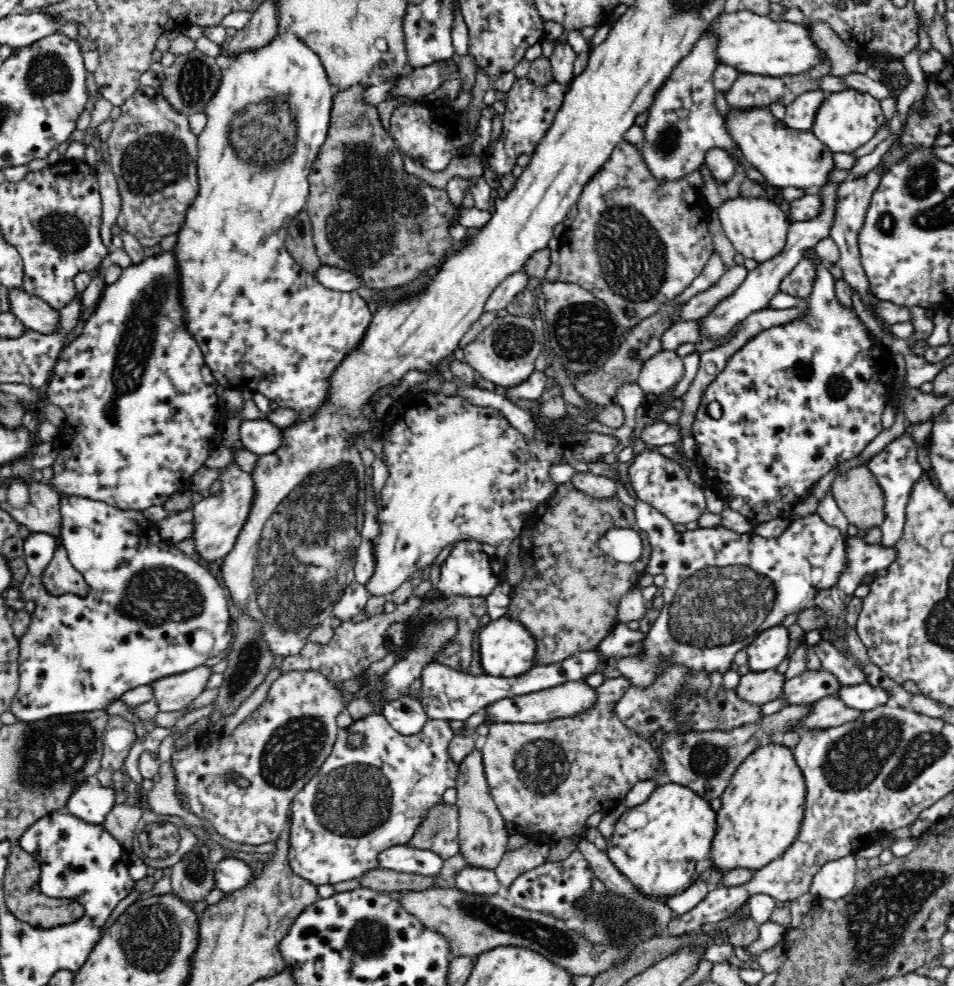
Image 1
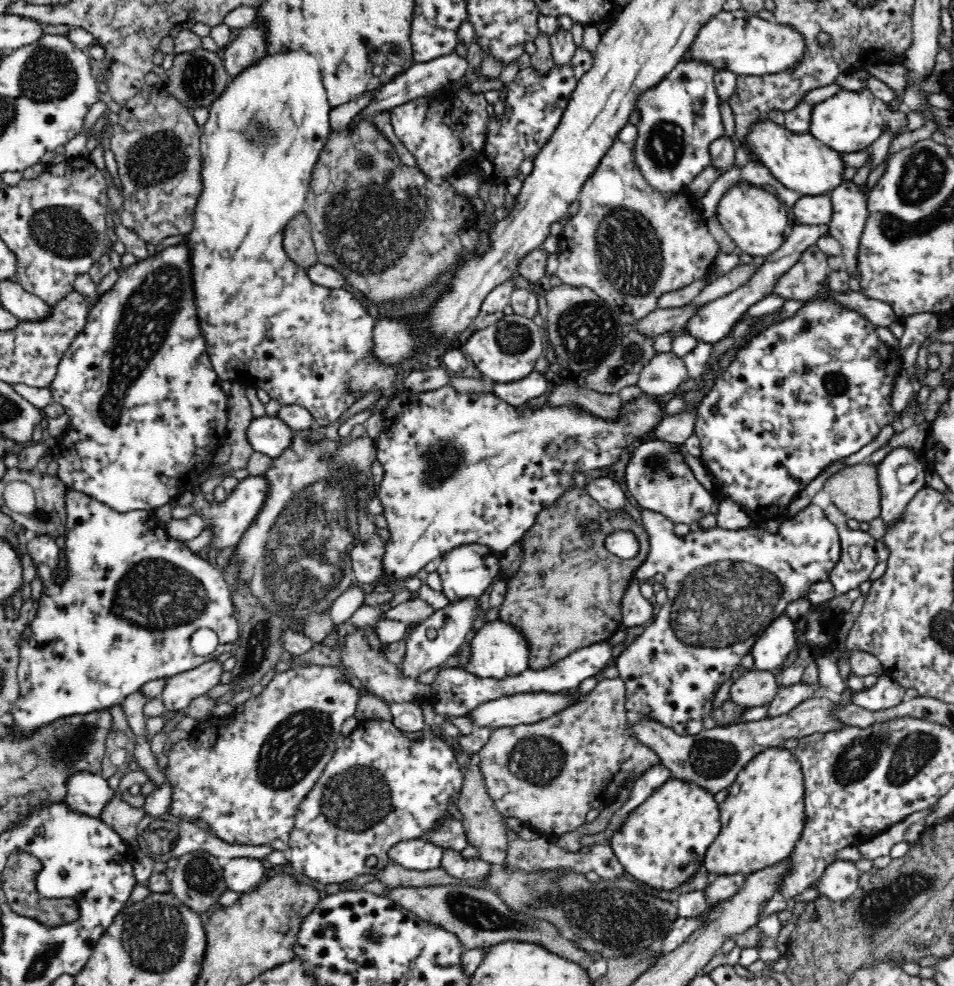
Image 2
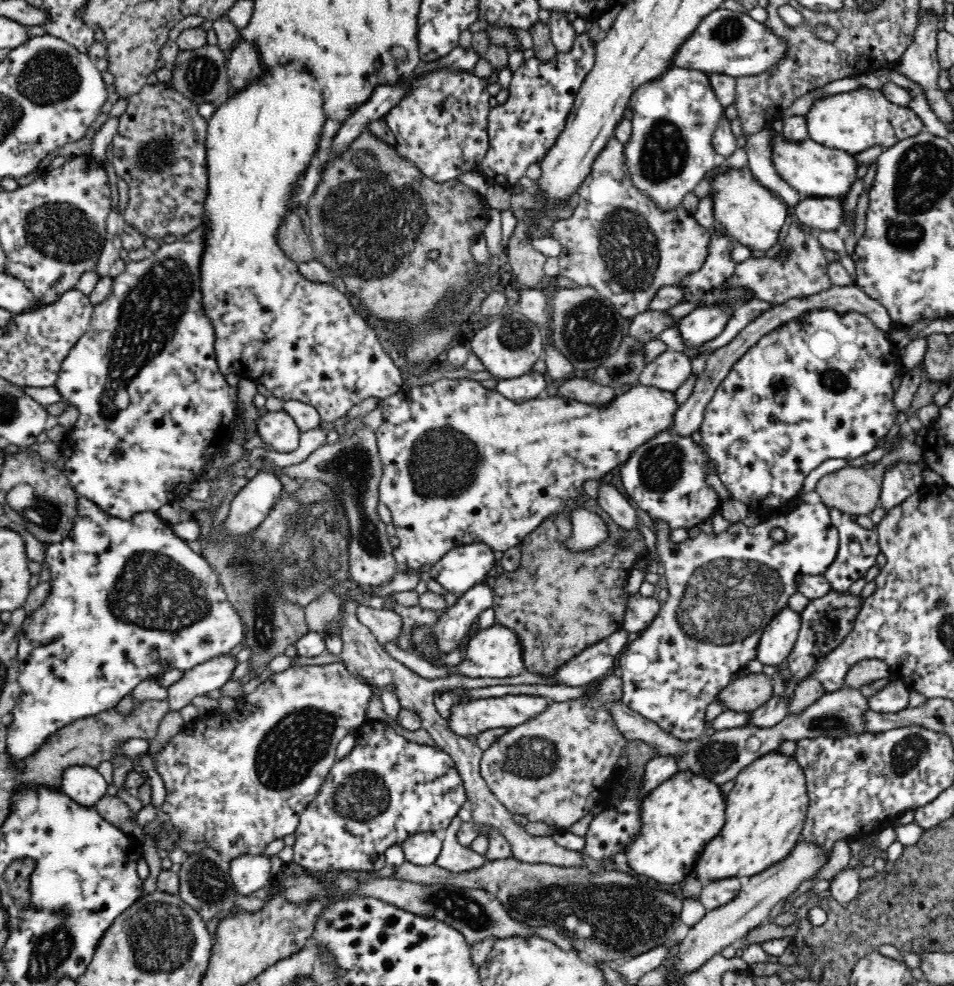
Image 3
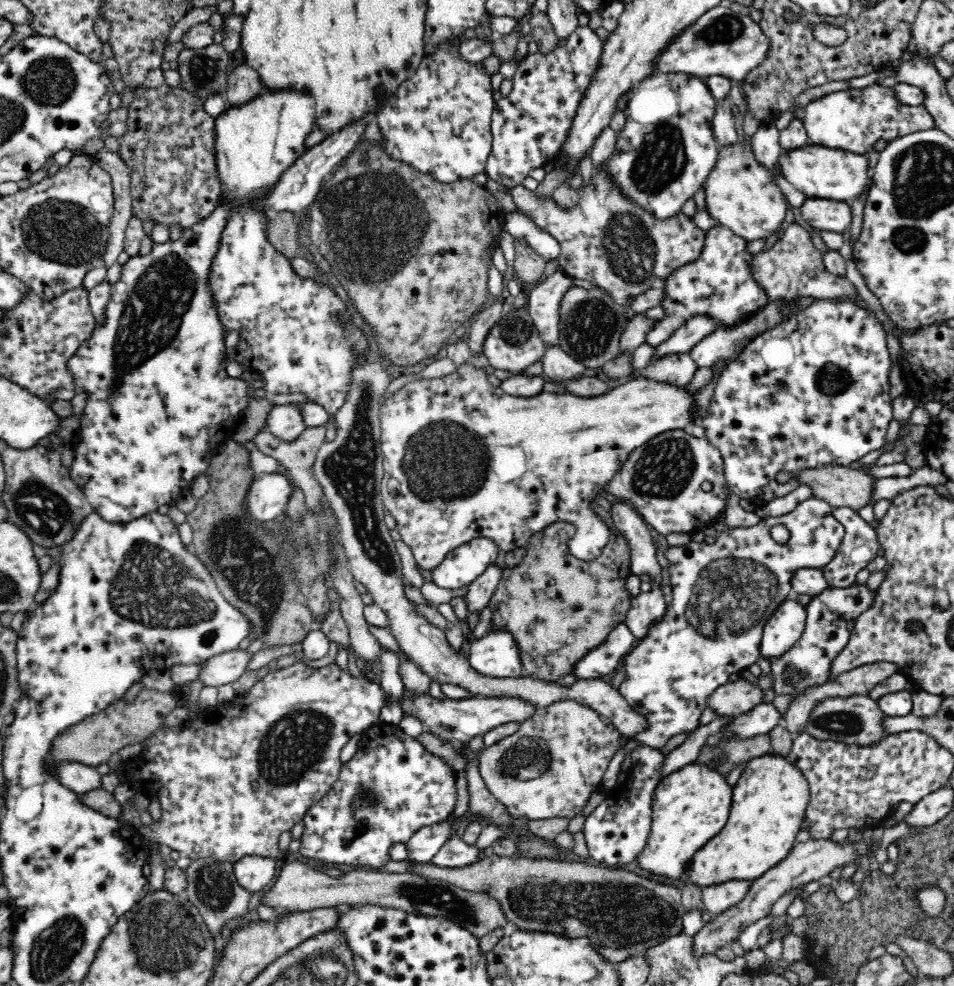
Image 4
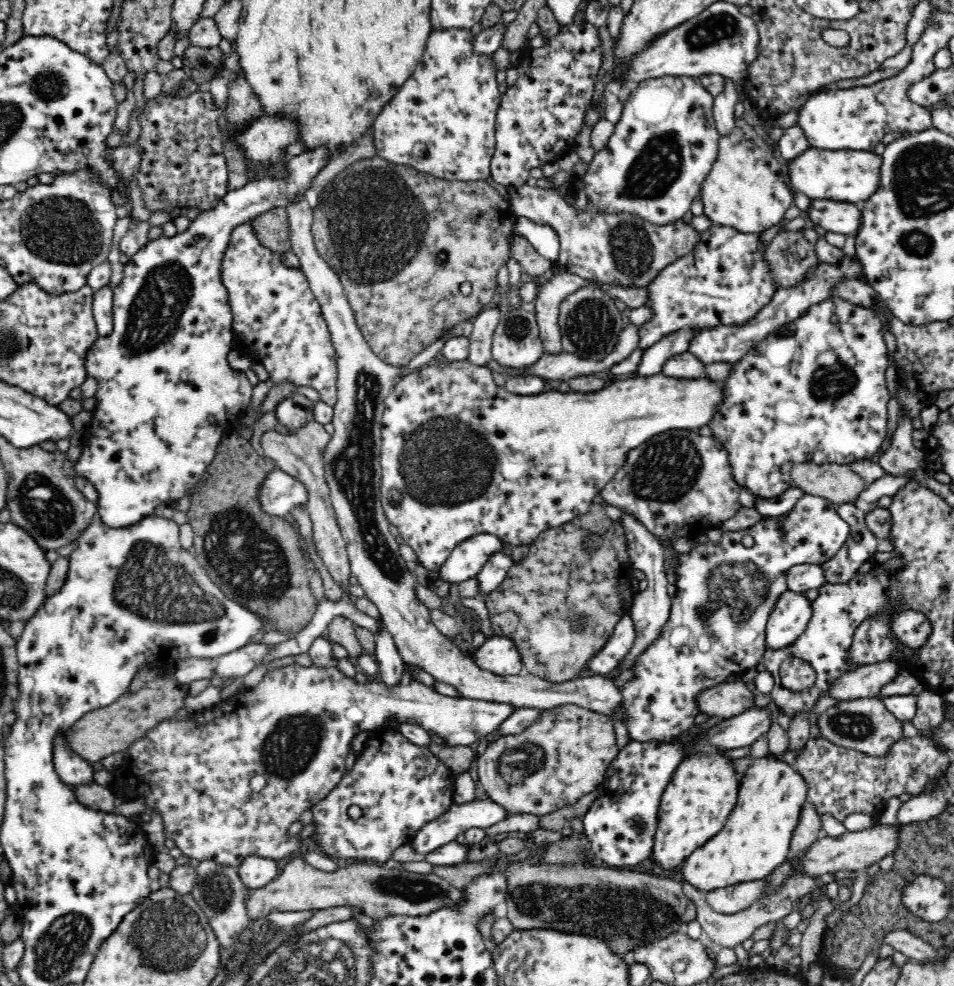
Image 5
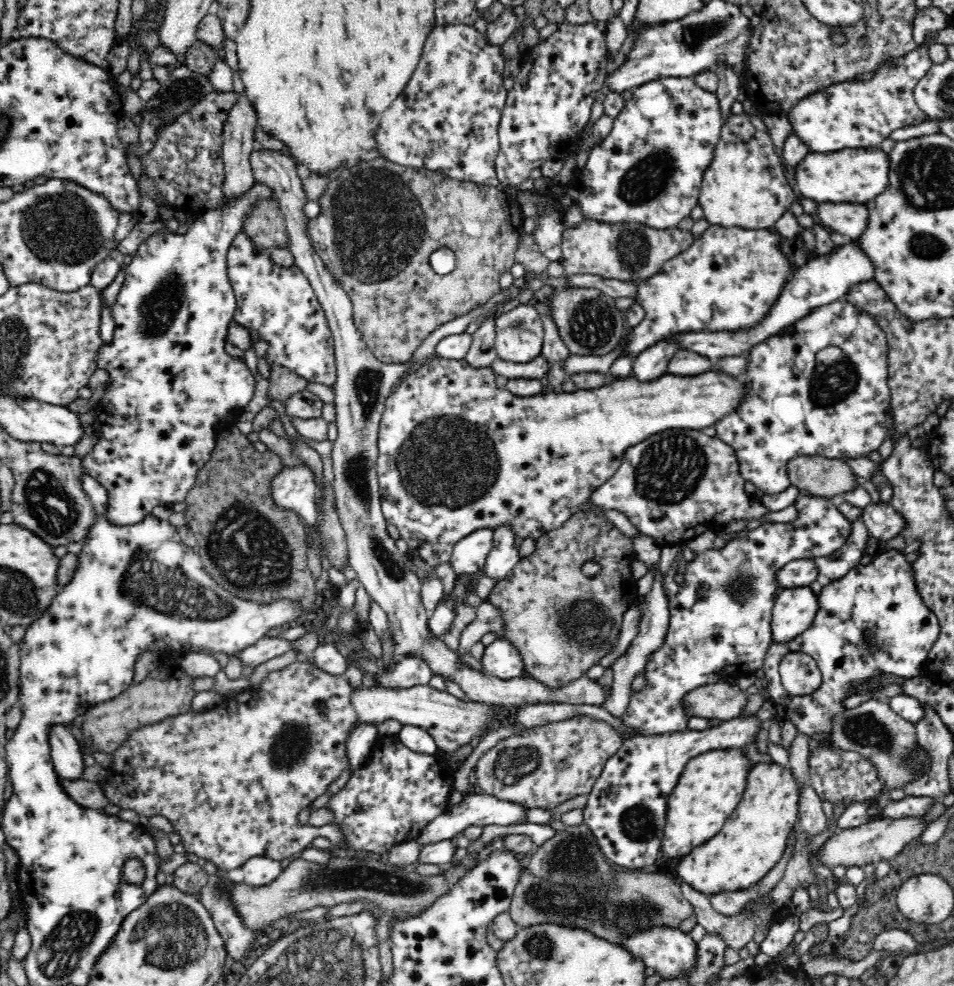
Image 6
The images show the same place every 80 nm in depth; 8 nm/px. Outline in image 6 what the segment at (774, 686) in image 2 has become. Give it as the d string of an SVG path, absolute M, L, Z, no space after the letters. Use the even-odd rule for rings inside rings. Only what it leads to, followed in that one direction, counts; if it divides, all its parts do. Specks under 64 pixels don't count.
M734 681L695 688L683 700L685 711L690 716L721 721L740 716L747 702L748 694Z

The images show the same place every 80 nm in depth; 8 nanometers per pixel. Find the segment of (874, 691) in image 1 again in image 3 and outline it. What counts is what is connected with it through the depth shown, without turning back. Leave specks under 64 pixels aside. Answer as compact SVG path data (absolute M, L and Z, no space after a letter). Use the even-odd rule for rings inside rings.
M900 679L891 680L872 696L866 697L868 709L874 712L898 712L909 704L910 690Z

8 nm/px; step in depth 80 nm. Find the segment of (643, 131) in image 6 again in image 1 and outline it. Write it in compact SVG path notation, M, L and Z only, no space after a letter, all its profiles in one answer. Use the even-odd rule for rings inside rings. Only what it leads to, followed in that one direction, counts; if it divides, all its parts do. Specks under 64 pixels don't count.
M712 22L697 44L694 44L692 51L674 68L670 78L666 80L662 90L656 94L656 100L647 112L648 117L643 127L644 140L641 151L650 173L654 173L654 177L660 181L676 181L685 178L694 170L699 170L699 167L705 163L706 153L712 149L724 149L731 156L736 167L739 166L739 163L744 163L732 137L724 129L724 119L718 113L714 103L717 91L713 86L713 73L718 64L718 42L720 41L714 33L714 22Z

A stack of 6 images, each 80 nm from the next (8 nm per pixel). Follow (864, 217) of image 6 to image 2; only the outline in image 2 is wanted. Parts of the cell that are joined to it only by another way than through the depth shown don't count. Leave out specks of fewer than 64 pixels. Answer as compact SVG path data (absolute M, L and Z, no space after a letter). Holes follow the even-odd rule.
M829 194L801 196L792 206L793 220L799 224L828 225L832 220L832 201Z

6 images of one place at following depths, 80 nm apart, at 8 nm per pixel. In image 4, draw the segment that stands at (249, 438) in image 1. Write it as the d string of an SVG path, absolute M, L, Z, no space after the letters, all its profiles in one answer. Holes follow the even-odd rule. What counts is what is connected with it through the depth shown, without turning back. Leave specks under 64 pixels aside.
M289 403L272 407L272 410L268 412L263 430L282 441L292 442L304 432L304 429L306 425L304 425L298 405Z

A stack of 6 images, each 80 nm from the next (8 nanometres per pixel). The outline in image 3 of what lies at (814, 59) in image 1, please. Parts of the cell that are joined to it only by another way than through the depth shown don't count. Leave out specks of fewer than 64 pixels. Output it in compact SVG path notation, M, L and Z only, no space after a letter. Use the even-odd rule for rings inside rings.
M720 8L711 12L684 42L674 58L674 67L690 68L704 73L721 73L734 78L758 76L774 70L788 56L788 43L766 24L752 19L746 12Z

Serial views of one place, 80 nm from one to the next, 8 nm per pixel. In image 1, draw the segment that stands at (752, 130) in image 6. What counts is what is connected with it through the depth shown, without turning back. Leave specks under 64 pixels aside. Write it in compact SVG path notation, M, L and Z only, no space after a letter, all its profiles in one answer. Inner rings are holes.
M742 197L734 200L724 200L717 208L726 238L731 241L735 252L744 258L751 258L757 263L763 263L772 257L778 256L787 241L789 225L787 216L770 199Z

